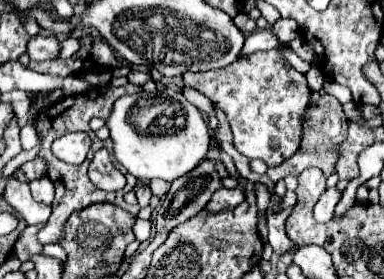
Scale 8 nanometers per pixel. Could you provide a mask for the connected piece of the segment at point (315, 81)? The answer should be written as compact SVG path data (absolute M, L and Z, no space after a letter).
M311 67L311 71L305 75L307 81L309 81L309 87L311 91L319 91L323 87L323 73L319 67Z

